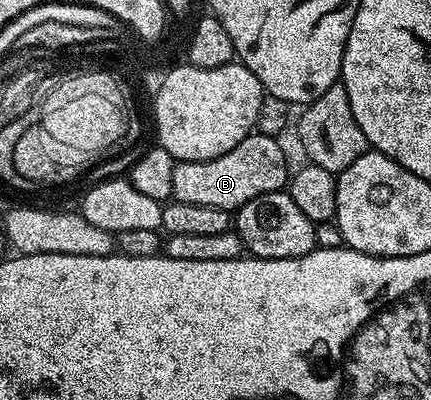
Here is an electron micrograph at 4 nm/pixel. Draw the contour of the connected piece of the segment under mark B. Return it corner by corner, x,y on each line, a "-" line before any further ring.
252,132
248,138
241,140
237,148
225,152
225,156
217,156
213,160
200,162
176,162
173,172
173,198
176,202
187,204
209,204
209,208
221,208
232,212
240,210
249,200
257,200
257,196
265,196
274,190
283,190
289,182
287,158
279,147
280,139
270,134

